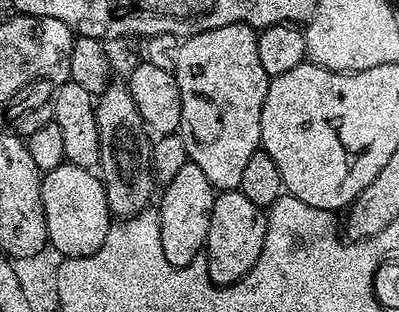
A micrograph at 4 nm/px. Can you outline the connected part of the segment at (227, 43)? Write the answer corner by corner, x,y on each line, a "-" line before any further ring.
248,24
218,26
214,30
199,32
187,37
176,52
174,75
182,98
182,118
179,136
186,146
189,161
202,169
202,174
210,178
213,189
236,190
242,182
242,173
250,154
260,148
260,123
262,106
266,98
269,76
262,70
258,58
257,29

